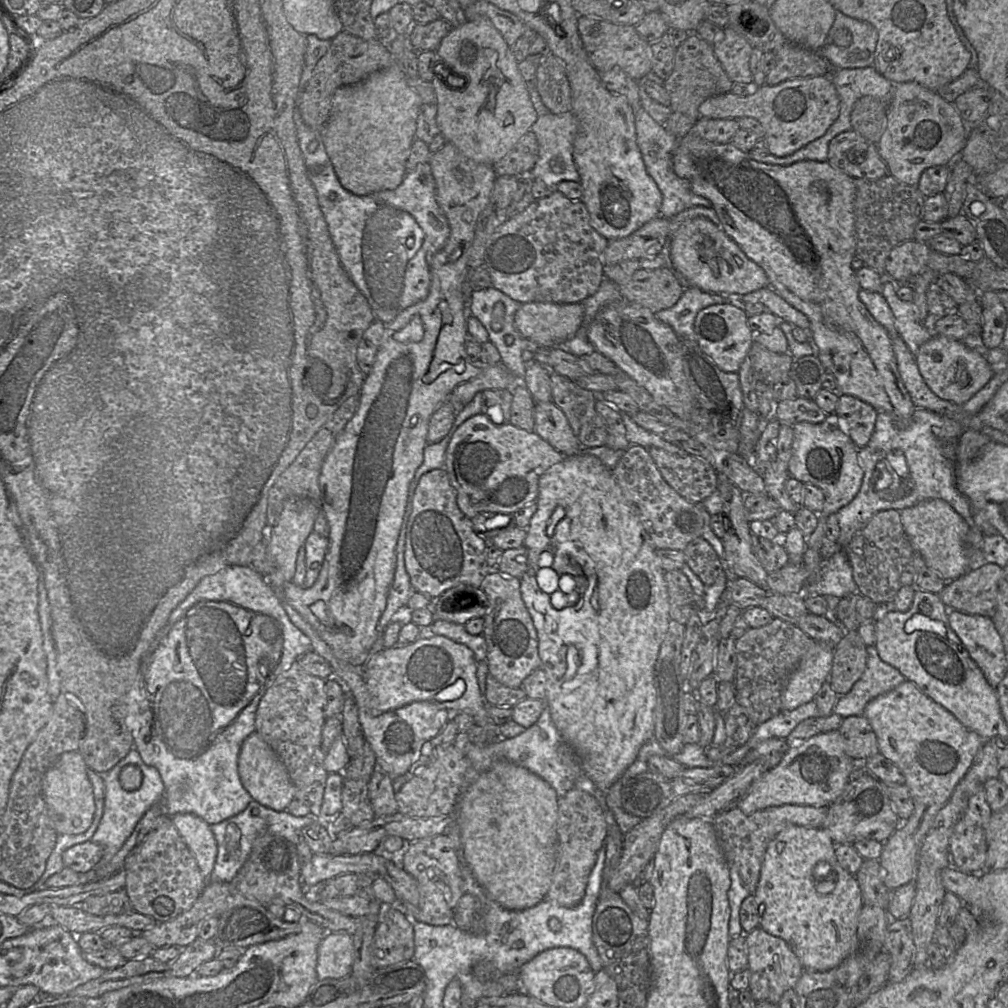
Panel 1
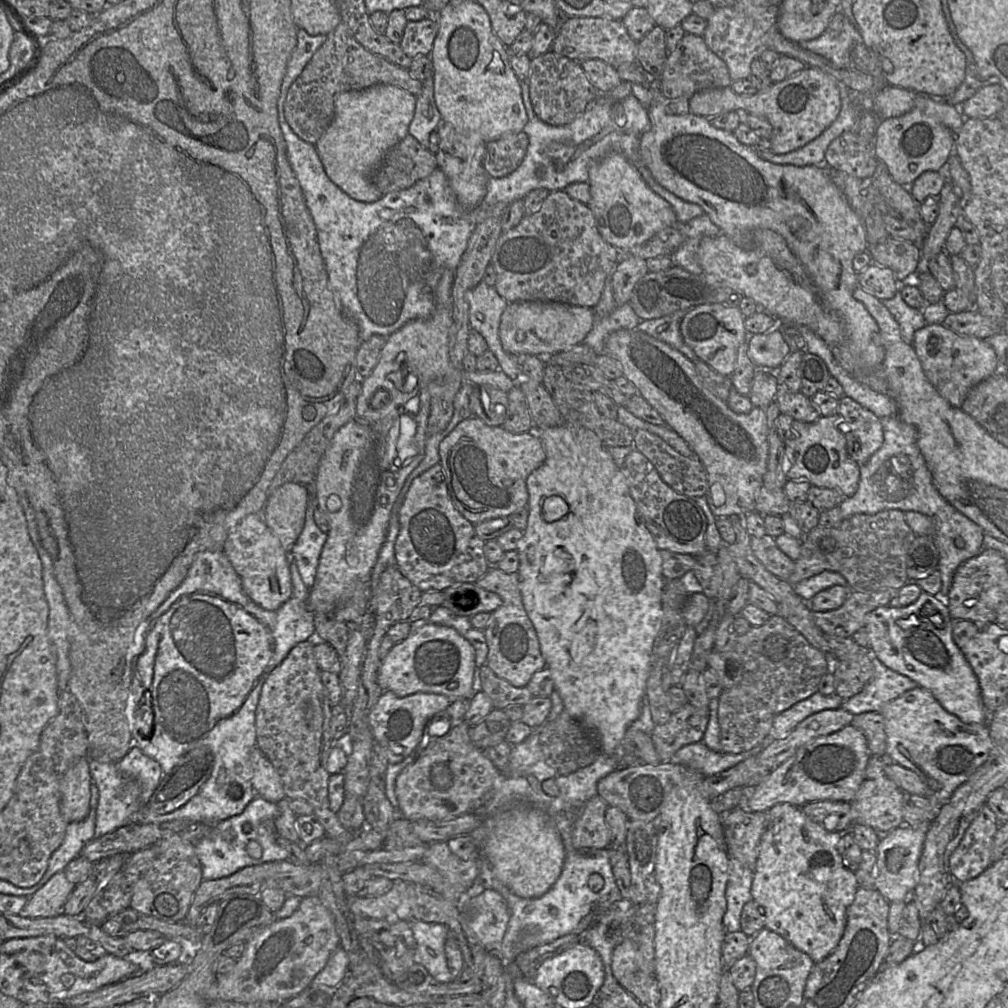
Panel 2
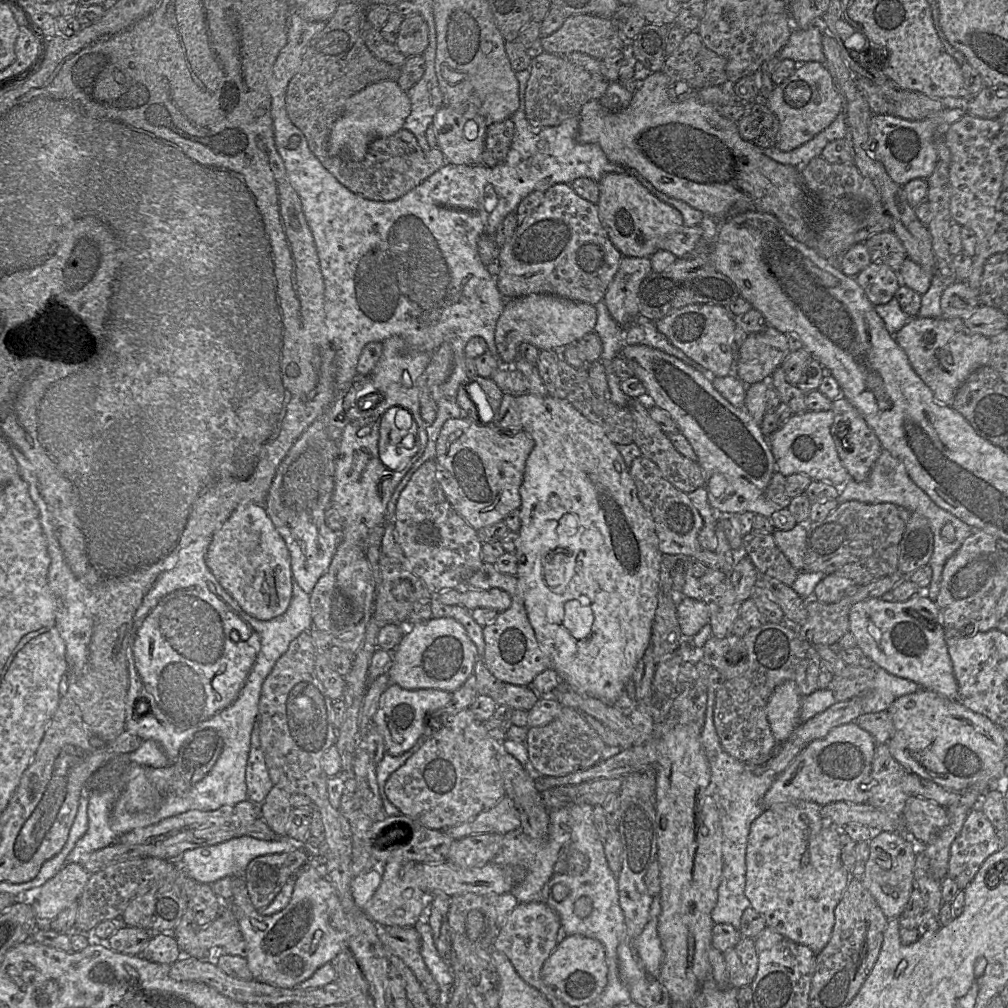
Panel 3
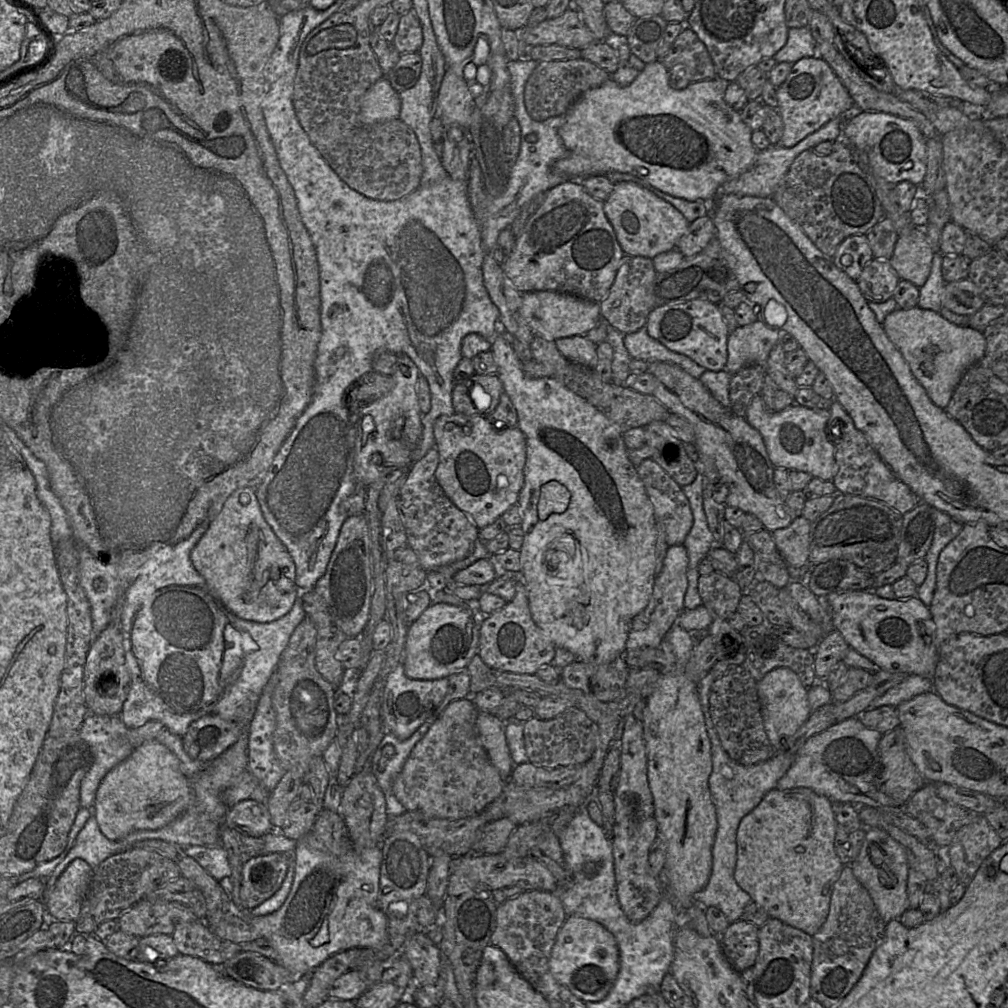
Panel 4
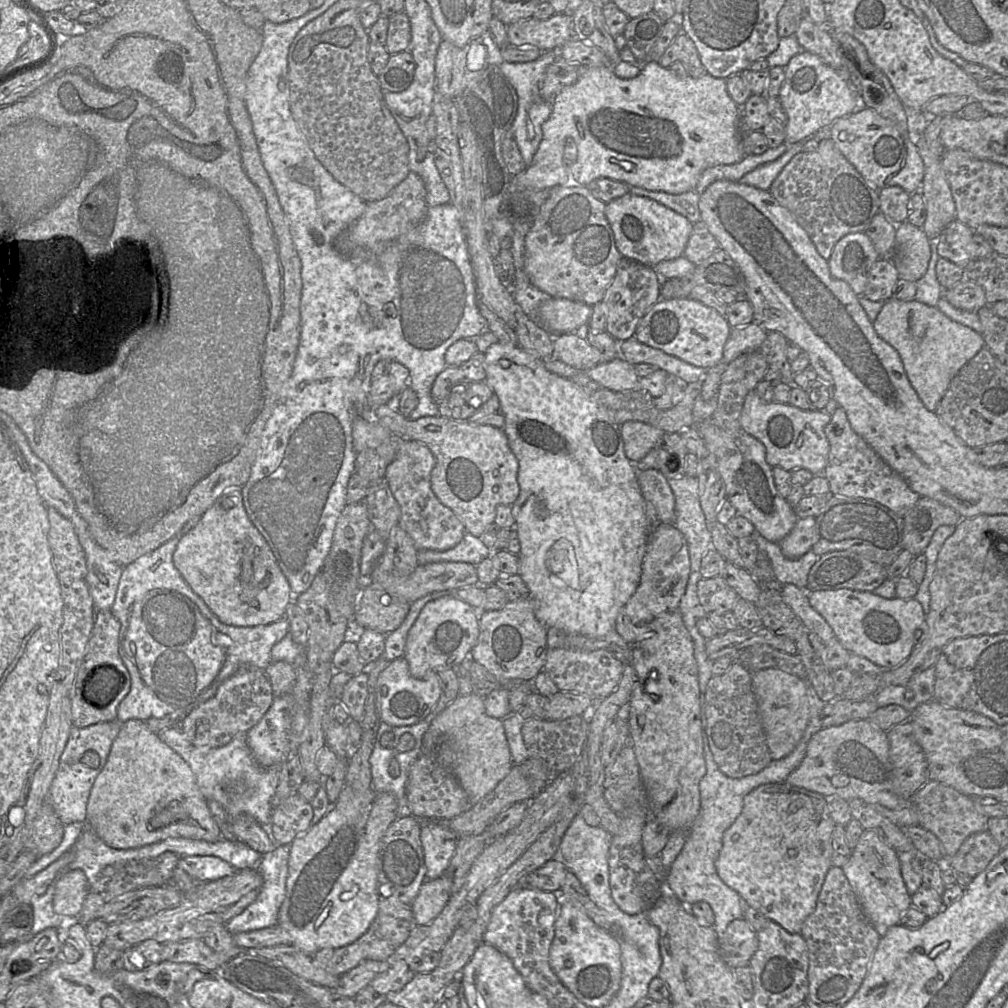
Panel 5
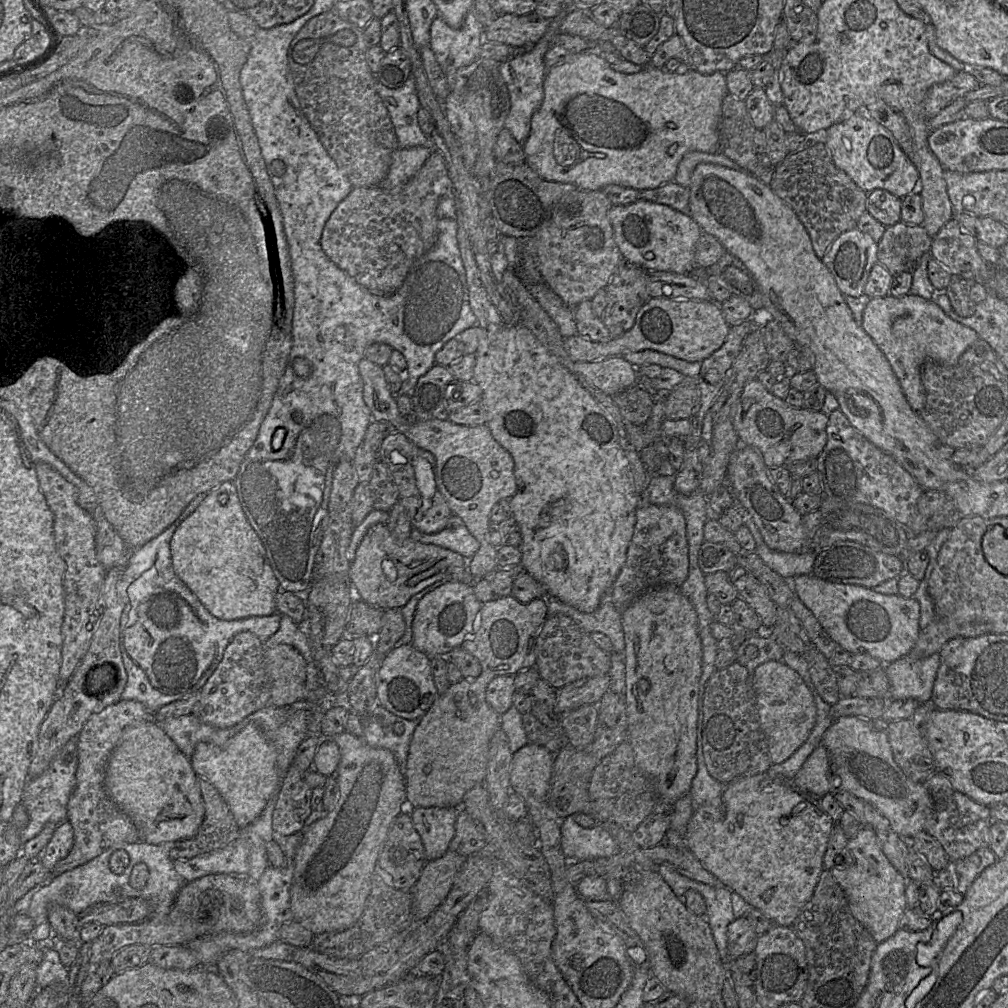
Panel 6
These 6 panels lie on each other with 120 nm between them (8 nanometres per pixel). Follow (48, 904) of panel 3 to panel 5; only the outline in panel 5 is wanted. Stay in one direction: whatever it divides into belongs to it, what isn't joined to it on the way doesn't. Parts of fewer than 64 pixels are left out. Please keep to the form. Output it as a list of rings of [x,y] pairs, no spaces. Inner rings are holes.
[[[80,869],[67,872],[56,883],[53,909],[69,920],[77,920],[84,899],[89,890],[89,883],[85,873]]]

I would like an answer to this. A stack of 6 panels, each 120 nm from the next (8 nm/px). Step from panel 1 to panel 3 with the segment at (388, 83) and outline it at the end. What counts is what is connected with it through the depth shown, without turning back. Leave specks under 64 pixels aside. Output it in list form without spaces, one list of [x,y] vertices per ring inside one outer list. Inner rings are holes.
[[[385,80],[366,86],[347,99],[344,110],[329,135],[329,154],[352,161],[362,160],[373,140],[393,135],[404,128],[410,111],[411,102],[407,92],[401,89],[397,82]]]

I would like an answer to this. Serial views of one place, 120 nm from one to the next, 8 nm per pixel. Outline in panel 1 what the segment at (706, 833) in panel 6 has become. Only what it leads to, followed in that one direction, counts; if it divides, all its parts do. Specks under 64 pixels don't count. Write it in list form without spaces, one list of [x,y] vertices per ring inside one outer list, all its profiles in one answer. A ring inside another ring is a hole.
[[[787,825],[768,844],[753,893],[756,903],[764,906],[760,927],[782,938],[797,956],[804,971],[826,972],[837,967],[857,942],[858,916],[864,905],[862,893],[856,877],[838,863],[835,849],[836,844],[823,828]]]

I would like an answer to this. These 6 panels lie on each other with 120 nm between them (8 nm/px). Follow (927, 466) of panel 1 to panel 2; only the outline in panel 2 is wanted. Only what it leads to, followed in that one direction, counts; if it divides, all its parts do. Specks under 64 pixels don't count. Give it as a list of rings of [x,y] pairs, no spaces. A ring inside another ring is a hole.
[[[897,415],[886,416],[880,420],[883,443],[865,463],[860,465],[858,489],[854,495],[843,498],[838,505],[841,515],[845,519],[856,514],[876,514],[883,510],[898,509],[903,512],[916,511],[929,516],[934,523],[932,540],[939,554],[937,569],[942,580],[940,595],[947,594],[957,568],[968,559],[977,556],[984,548],[985,532],[938,492],[932,474],[917,446],[916,427],[903,422]],[[956,537],[963,539],[963,548],[955,546]]]

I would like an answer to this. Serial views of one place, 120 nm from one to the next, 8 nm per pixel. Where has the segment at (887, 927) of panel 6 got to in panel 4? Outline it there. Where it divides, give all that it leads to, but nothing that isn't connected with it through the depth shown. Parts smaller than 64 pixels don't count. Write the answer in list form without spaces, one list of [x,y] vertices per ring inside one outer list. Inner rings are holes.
[[[867,829],[858,857],[850,864],[860,884],[870,894],[882,920],[887,924],[899,918],[910,908],[907,895],[909,864],[905,848],[887,832]]]

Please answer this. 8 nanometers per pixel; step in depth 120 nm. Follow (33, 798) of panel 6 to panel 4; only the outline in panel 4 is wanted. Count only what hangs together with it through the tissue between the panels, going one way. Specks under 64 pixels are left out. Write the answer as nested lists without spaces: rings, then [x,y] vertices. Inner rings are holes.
[[[88,714],[78,732],[94,756],[94,762],[80,786],[80,807],[92,809],[95,804],[97,790],[103,778],[115,766],[127,759],[134,748],[128,741],[128,729],[119,716],[109,717]]]

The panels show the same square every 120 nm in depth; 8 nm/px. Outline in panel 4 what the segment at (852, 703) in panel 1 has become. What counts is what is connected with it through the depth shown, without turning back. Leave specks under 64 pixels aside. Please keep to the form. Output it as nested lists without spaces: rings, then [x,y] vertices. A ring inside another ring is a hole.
[[[909,675],[898,685],[888,690],[883,696],[875,699],[868,709],[878,709],[882,706],[897,708],[901,703],[930,692],[933,688],[932,678]]]

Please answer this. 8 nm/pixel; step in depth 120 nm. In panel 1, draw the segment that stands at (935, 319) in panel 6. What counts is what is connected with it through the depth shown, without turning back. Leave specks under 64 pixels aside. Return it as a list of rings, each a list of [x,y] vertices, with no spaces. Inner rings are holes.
[[[935,335],[923,343],[916,354],[919,371],[929,388],[941,399],[963,406],[983,388],[995,369],[979,352],[968,348],[962,341]]]

